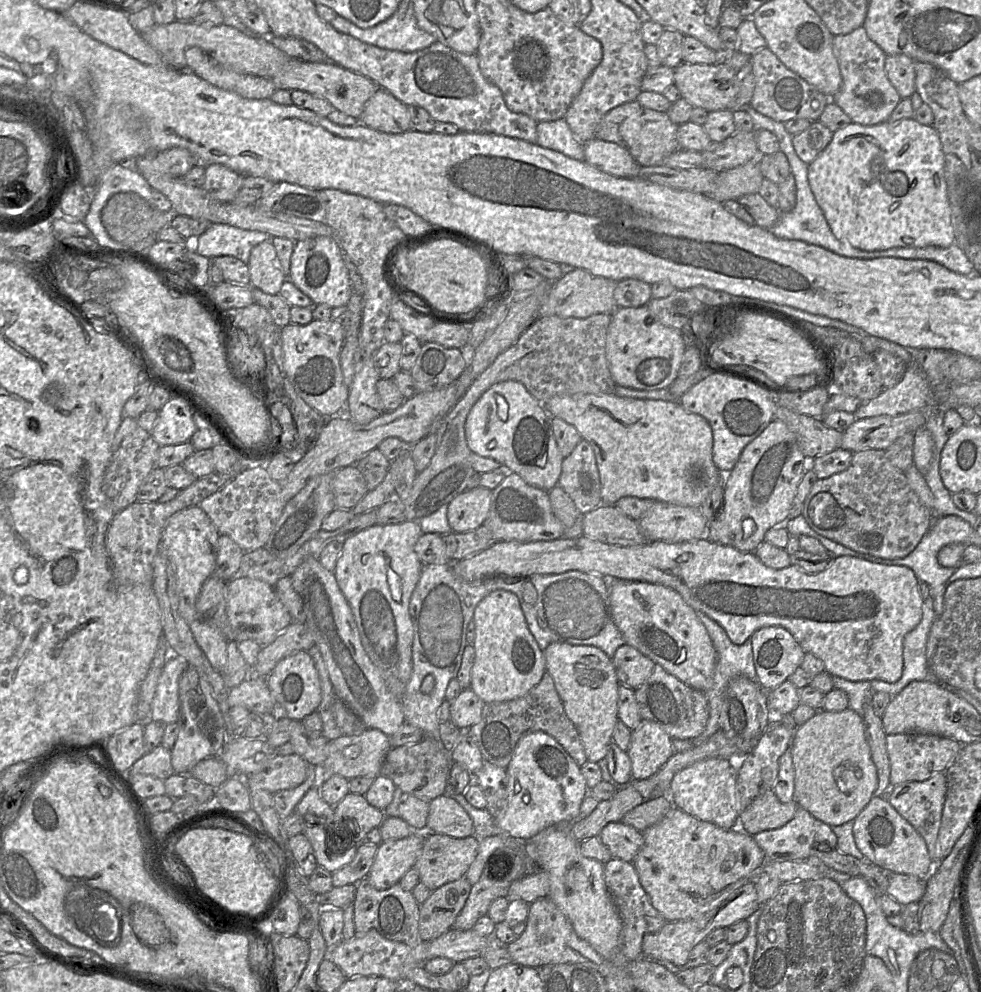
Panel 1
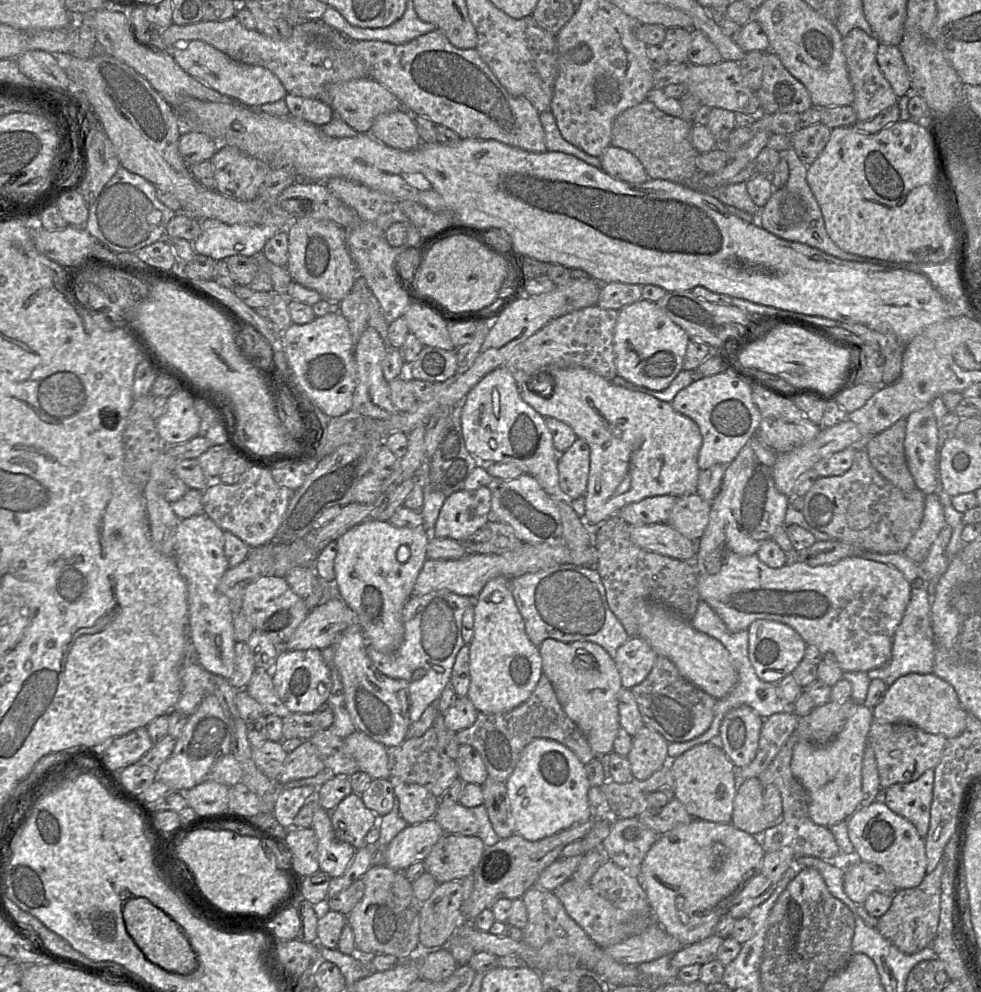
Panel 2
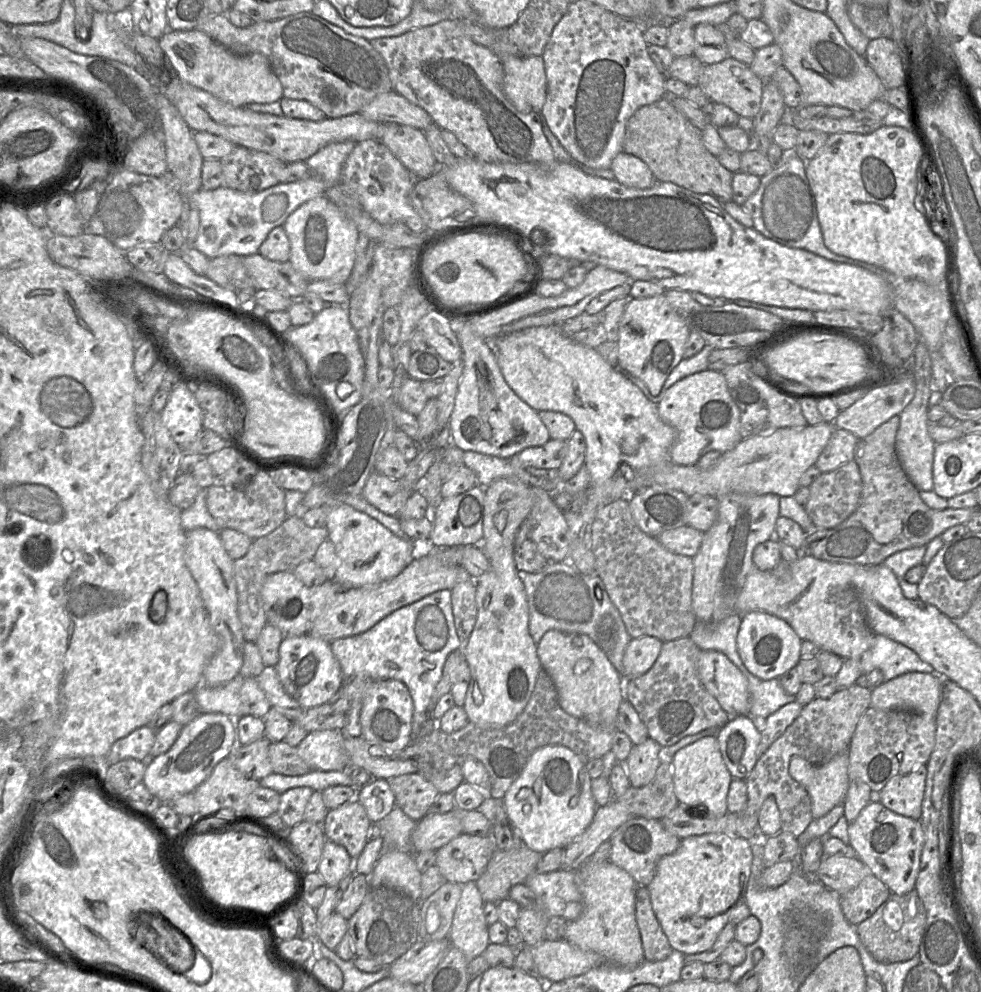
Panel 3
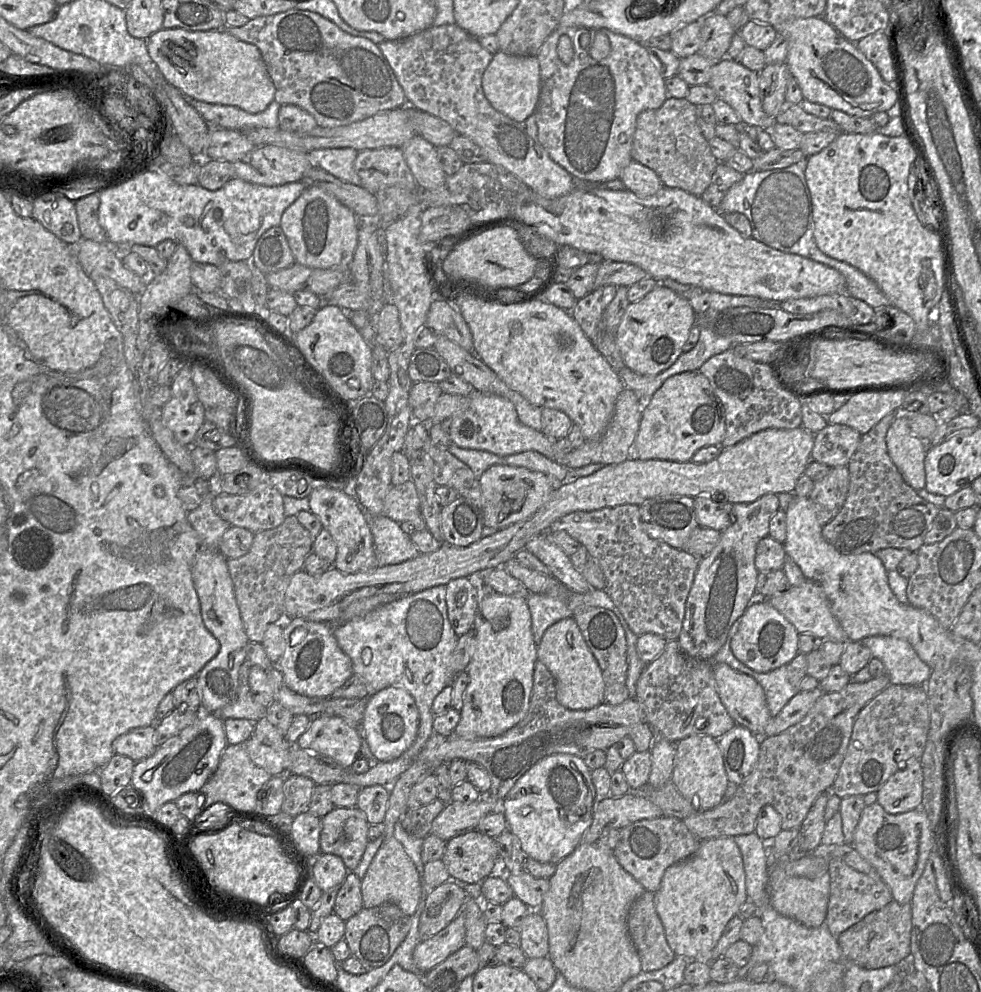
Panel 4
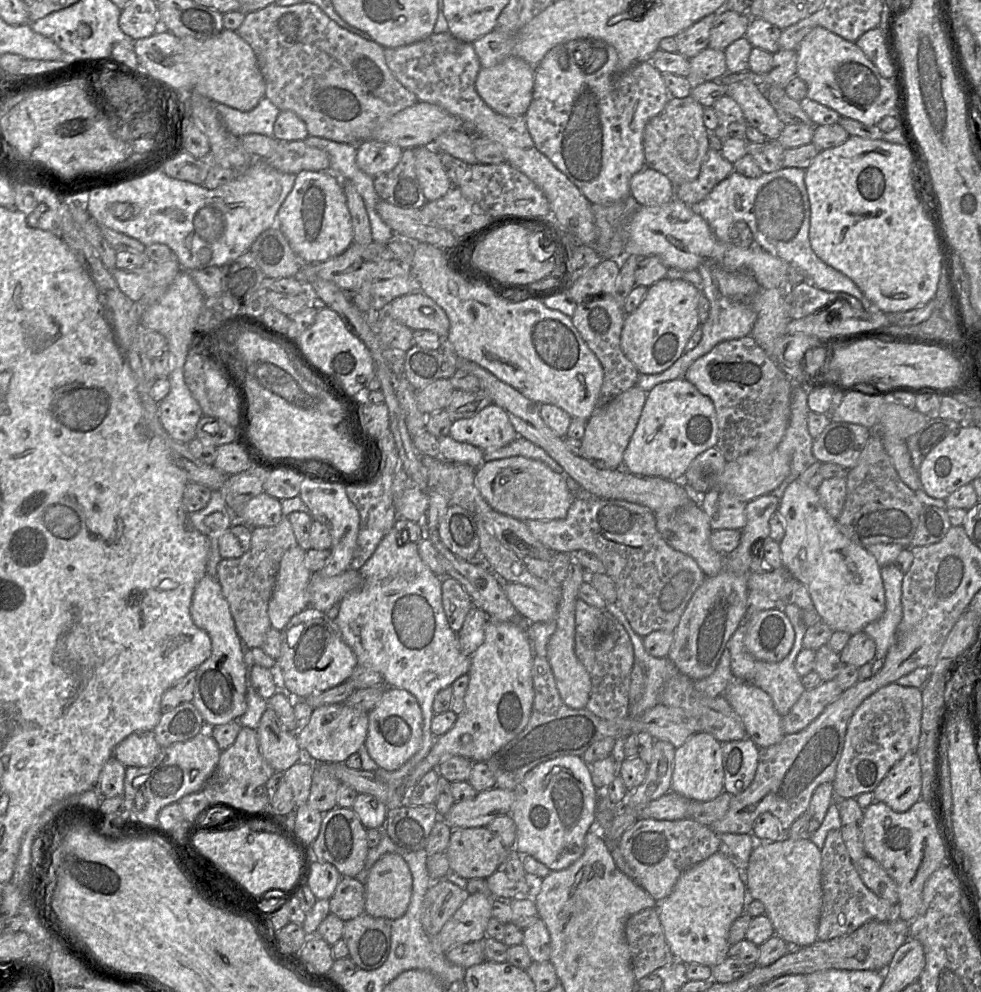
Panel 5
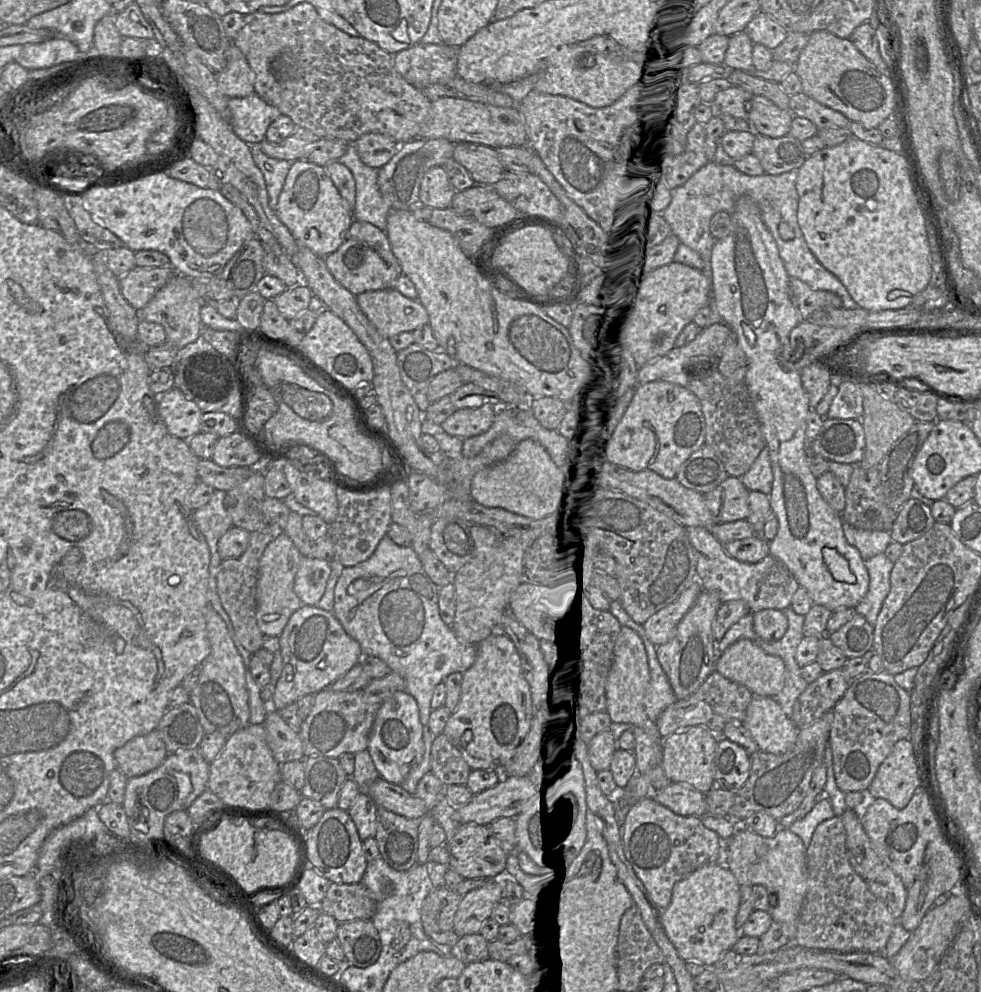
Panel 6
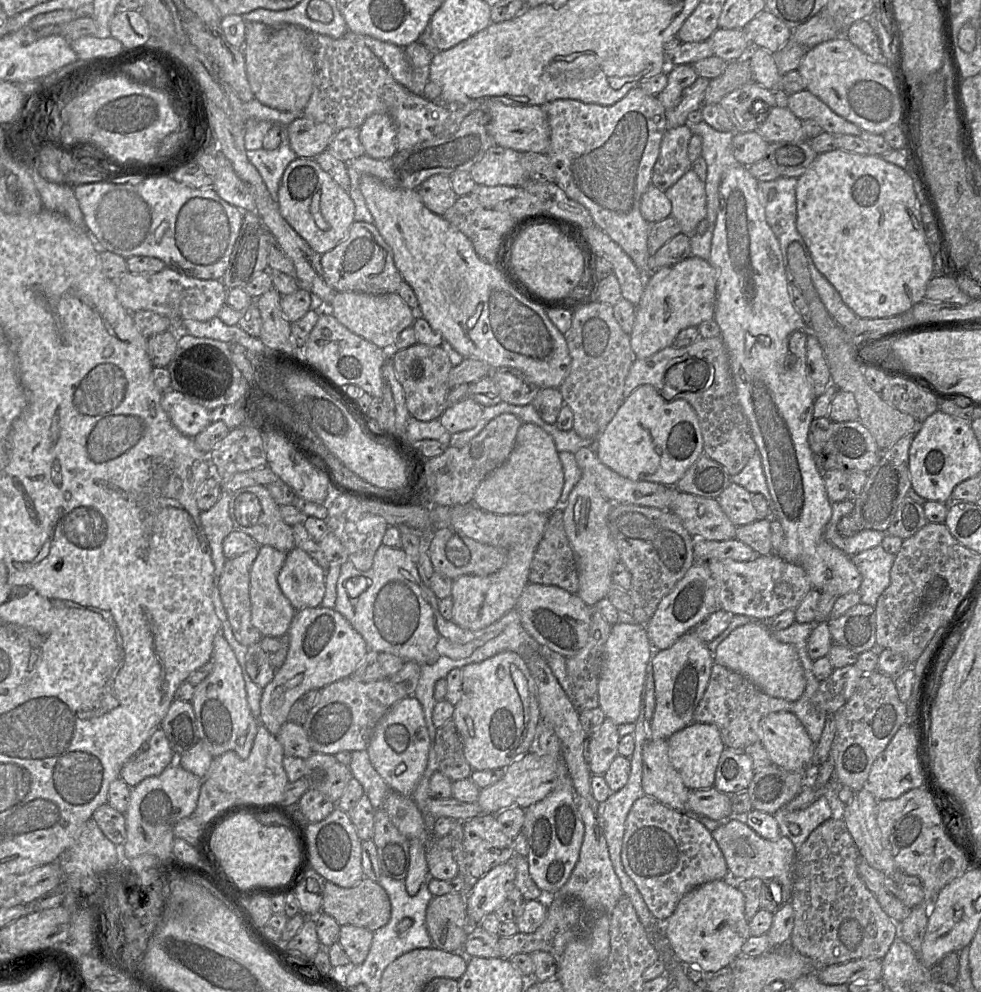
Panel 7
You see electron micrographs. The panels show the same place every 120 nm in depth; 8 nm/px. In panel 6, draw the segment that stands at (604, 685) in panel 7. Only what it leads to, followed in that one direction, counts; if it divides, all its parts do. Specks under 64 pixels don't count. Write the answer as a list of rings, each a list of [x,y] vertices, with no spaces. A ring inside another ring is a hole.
[[[621,627],[607,681],[606,702],[610,722],[612,724],[631,724],[633,728],[643,730],[647,717],[644,699],[649,685],[650,669],[644,643],[635,631],[628,627]]]

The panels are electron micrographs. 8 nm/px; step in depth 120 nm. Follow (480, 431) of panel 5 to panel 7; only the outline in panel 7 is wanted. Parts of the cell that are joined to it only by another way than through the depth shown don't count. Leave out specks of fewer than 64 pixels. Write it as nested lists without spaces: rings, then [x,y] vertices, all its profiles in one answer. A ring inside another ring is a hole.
[[[471,398],[448,406],[439,418],[442,426],[450,433],[472,429],[483,414],[483,407]]]

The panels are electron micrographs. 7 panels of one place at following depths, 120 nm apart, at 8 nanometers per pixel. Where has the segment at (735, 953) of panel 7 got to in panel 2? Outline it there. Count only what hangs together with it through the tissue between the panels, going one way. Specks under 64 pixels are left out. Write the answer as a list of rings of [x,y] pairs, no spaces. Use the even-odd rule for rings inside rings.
[[[693,819],[659,834],[640,866],[640,883],[655,920],[682,946],[708,938],[745,883],[760,873],[765,853],[755,836],[731,823]]]

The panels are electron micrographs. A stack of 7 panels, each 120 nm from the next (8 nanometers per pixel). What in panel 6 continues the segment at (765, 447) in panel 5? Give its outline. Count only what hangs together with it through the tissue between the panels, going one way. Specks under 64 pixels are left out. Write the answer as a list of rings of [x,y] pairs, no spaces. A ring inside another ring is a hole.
[[[724,323],[701,329],[687,346],[674,347],[666,355],[638,367],[638,383],[666,381],[694,393],[701,403],[706,424],[705,444],[721,460],[728,476],[741,478],[766,447],[761,425],[754,410],[746,384],[746,356],[735,333]]]

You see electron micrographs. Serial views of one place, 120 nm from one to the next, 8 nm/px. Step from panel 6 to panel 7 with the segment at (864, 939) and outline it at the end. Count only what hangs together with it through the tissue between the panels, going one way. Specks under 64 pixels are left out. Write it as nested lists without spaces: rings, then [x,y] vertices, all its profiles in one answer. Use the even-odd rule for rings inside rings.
[[[830,818],[819,825],[797,851],[791,899],[794,928],[790,945],[817,964],[818,971],[856,959],[882,960],[896,938],[897,924],[883,911],[858,874],[858,857],[859,851],[843,818]]]

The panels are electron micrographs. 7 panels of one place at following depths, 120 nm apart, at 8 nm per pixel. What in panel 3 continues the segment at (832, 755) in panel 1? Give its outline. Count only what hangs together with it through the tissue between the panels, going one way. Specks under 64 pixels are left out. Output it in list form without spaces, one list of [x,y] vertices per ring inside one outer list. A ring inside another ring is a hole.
[[[848,748],[823,765],[814,765],[800,756],[791,758],[789,773],[809,793],[814,819],[843,804],[850,784],[848,765]]]

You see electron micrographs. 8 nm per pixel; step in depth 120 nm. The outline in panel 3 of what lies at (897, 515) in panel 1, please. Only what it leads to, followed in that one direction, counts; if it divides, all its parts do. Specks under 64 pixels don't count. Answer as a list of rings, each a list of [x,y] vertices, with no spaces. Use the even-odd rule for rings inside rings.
[[[851,460],[835,470],[821,473],[809,486],[809,497],[804,510],[818,529],[833,528],[846,520],[858,507],[862,479],[859,467]]]

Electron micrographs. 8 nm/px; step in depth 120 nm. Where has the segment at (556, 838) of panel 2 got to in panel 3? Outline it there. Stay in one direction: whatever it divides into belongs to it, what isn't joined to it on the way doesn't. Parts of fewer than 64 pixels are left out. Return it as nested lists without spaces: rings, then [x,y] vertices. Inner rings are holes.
[[[524,843],[520,847],[508,851],[496,849],[485,871],[476,881],[484,902],[499,903],[508,898],[513,886],[524,884],[526,879],[536,872],[537,863],[543,854],[529,849]]]

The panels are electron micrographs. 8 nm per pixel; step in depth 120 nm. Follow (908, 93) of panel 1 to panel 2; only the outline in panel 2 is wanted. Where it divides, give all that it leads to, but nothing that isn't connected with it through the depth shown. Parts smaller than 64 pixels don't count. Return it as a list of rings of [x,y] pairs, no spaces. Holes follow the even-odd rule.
[[[880,43],[876,60],[896,96],[904,96],[910,88],[910,78],[898,47]]]

